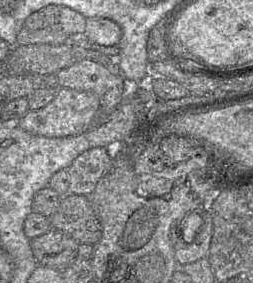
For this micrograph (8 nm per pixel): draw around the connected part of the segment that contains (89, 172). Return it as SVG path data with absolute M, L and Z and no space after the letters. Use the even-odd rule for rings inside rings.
M95 147L78 155L67 169L69 193L90 196L112 160L112 148Z

